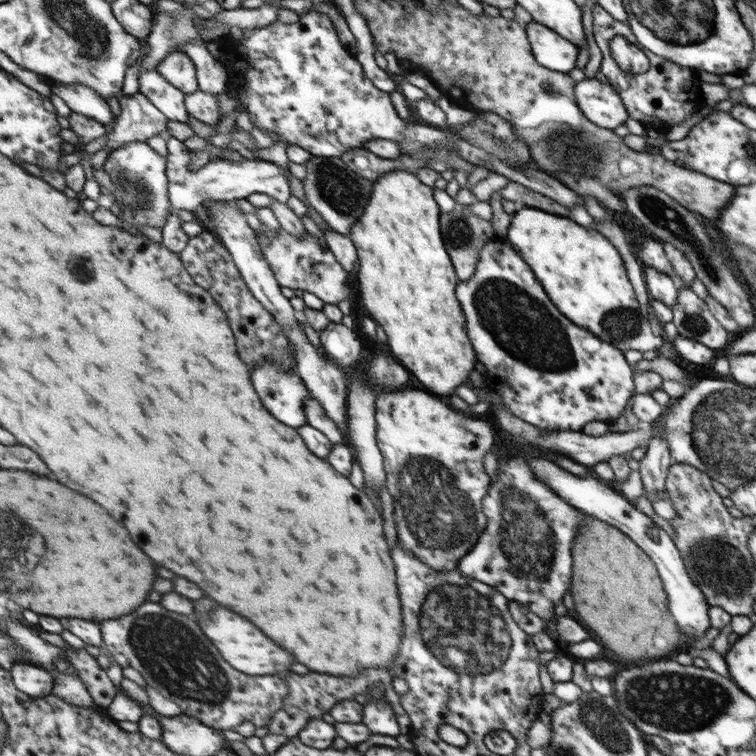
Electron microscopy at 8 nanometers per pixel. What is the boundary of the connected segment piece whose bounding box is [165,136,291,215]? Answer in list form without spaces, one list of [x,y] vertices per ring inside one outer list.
[[[167,136],[165,141],[168,149],[166,174],[168,174],[168,202],[170,215],[178,214],[181,210],[196,213],[210,200],[234,202],[237,198],[248,198],[254,192],[268,194],[273,199],[288,204],[290,198],[290,181],[284,168],[264,159],[241,161],[212,157],[210,161],[197,171],[189,171],[192,154],[187,146],[178,138]]]

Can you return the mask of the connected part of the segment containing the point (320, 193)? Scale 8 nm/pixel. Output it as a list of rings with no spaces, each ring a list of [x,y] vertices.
[[[313,156],[303,165],[306,168],[306,179],[301,181],[310,206],[316,209],[332,231],[349,236],[372,195],[374,181],[357,176],[340,157]]]

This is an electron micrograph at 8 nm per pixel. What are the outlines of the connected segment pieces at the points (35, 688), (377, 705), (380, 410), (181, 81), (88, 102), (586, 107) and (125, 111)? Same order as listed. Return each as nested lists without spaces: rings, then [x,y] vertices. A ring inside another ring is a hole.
[[[18,662],[11,671],[18,688],[32,698],[51,695],[58,681],[50,670],[28,662]]]
[[[370,693],[369,695],[371,701],[363,707],[363,723],[374,734],[393,737],[400,735],[400,727],[390,704],[384,699],[374,698]]]
[[[408,387],[406,390],[379,390],[376,396],[376,441],[383,455],[386,488],[394,499],[393,517],[398,541],[404,543],[421,562],[437,572],[457,569],[462,558],[480,540],[486,518],[482,505],[491,478],[483,466],[484,456],[494,444],[494,430],[488,421],[462,416],[436,400],[436,396]]]
[[[184,51],[170,52],[156,69],[167,82],[185,94],[193,94],[199,90],[198,70]]]
[[[49,77],[46,79],[51,92],[64,100],[74,113],[96,118],[110,130],[110,124],[114,122],[114,116],[116,116],[114,108],[96,90],[84,84],[66,85],[56,83]]]
[[[586,78],[578,82],[576,94],[586,118],[598,126],[613,131],[628,120],[625,104],[622,104],[620,96],[612,90],[612,86],[602,84],[595,78]]]
[[[141,91],[120,98],[121,115],[110,132],[107,146],[109,154],[132,142],[146,142],[167,128],[167,118]]]

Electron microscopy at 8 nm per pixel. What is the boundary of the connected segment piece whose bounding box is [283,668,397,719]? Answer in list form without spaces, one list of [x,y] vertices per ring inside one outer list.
[[[376,668],[376,670],[370,670],[366,674],[358,674],[356,678],[316,673],[301,675],[291,670],[283,677],[286,680],[288,690],[290,690],[290,693],[286,693],[283,708],[298,707],[300,710],[308,712],[312,719],[330,712],[330,709],[341,701],[355,700],[354,696],[356,694],[366,694],[369,691],[369,686],[374,682],[382,682],[384,684],[385,694],[389,700],[394,700],[397,696],[392,686],[394,675],[390,668]]]

